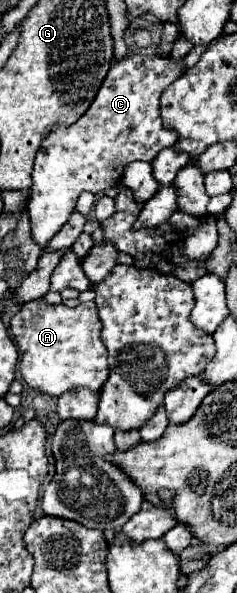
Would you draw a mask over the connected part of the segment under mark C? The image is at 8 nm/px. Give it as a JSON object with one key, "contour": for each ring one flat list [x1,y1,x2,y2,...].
{"contour":[[159,54,127,56,121,62,115,62,111,66,101,90,97,92,97,98,93,100,93,106,73,126,55,126,45,136,35,158,33,186,29,188,29,202,27,202,33,238,41,248,45,248,45,244,61,230,61,226,65,226,65,222,75,210,75,204,81,192,99,194,99,192,105,192,107,188,113,188,121,180,123,168,129,162,135,162,135,160,153,162,153,158,157,158,157,154,163,148,173,146,177,142,177,134,173,134,173,130,167,130,161,122,159,96,183,72,185,72,183,60,169,60,169,56,159,56]]}

